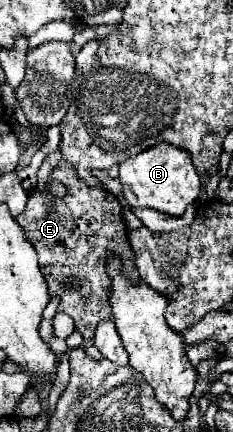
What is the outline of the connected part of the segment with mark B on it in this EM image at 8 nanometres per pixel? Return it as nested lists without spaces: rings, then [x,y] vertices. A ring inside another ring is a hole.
[[[156,144],[126,162],[120,164],[120,176],[124,186],[124,202],[132,208],[154,208],[172,216],[182,216],[188,204],[200,194],[200,176],[192,166],[192,156],[186,150],[174,148],[172,144]]]

